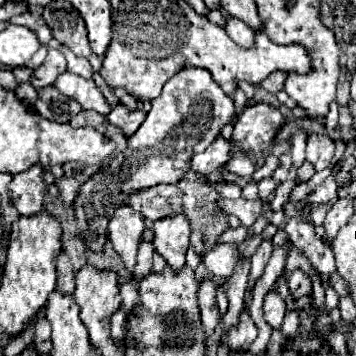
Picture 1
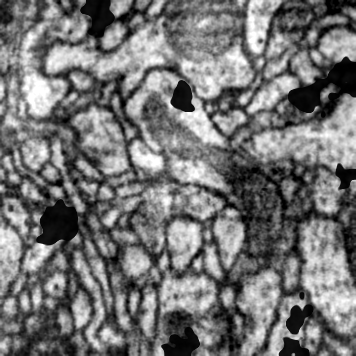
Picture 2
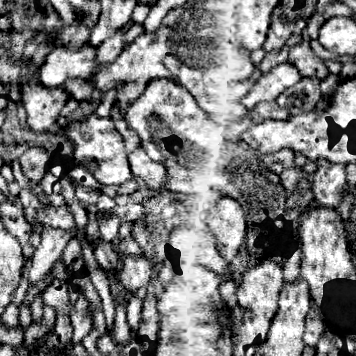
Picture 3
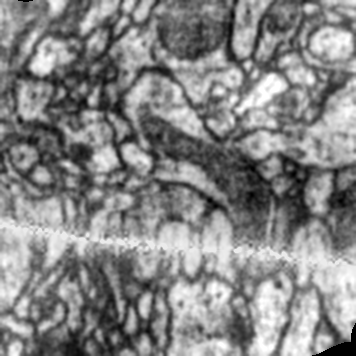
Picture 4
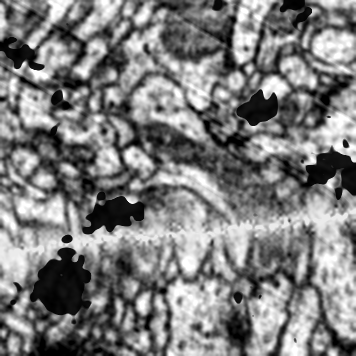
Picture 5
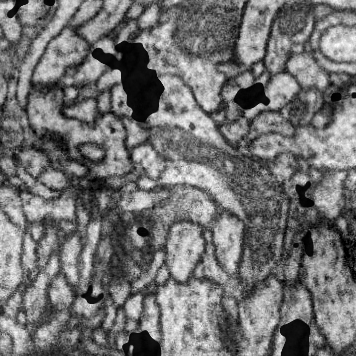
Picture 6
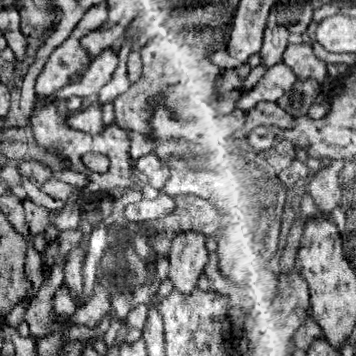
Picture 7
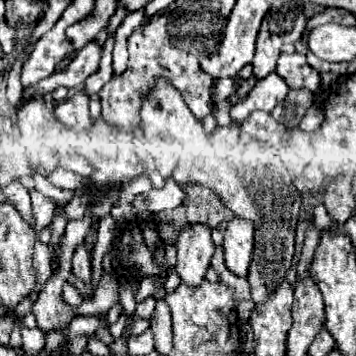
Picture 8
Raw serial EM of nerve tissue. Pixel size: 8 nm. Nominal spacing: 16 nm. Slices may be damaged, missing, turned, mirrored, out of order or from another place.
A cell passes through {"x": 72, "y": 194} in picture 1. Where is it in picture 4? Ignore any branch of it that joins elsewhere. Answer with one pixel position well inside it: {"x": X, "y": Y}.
{"x": 279, "y": 187}

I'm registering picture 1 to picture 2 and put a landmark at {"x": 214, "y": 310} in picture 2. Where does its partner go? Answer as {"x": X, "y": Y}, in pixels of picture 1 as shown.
{"x": 141, "y": 310}

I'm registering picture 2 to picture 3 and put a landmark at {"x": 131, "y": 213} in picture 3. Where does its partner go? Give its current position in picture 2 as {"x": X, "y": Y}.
{"x": 131, "y": 204}

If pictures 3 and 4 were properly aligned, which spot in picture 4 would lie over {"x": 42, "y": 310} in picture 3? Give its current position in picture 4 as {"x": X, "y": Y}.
{"x": 53, "y": 302}

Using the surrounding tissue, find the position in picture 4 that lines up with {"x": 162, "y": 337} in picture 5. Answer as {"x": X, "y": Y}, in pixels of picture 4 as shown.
{"x": 164, "y": 339}

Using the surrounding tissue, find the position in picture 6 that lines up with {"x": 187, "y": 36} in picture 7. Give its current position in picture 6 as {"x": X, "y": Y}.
{"x": 193, "y": 45}

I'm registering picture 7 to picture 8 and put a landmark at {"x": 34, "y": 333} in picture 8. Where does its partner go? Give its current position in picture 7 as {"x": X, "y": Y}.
{"x": 26, "y": 342}

